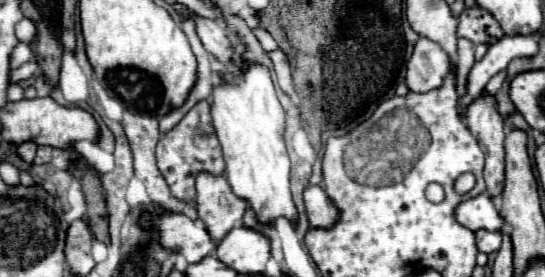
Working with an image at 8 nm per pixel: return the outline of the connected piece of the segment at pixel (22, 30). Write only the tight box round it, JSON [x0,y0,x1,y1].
[16,18,36,42]

